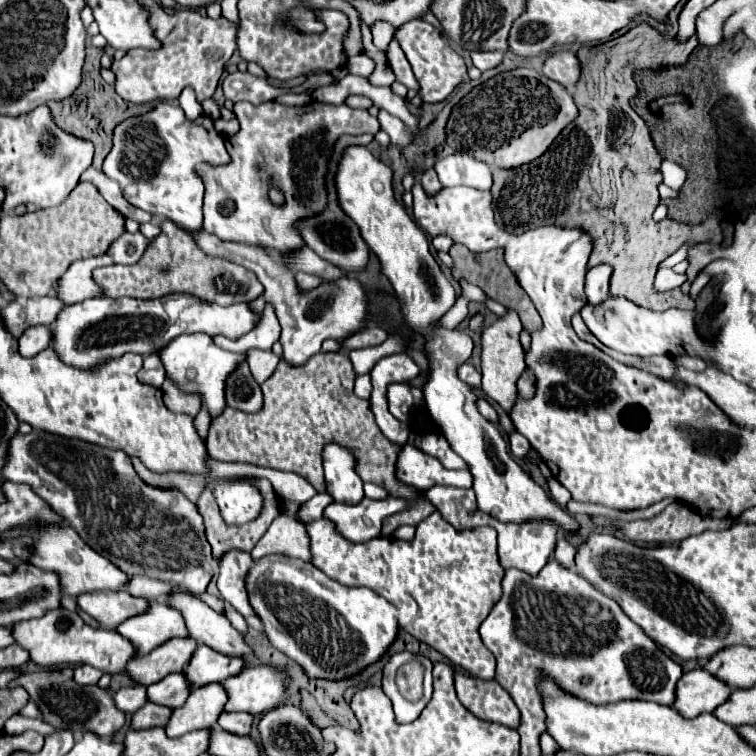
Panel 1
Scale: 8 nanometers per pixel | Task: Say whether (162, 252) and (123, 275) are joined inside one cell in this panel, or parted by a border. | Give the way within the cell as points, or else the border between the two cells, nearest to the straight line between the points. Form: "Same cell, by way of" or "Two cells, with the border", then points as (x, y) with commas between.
Same cell, by way of (155, 279), (147, 286)

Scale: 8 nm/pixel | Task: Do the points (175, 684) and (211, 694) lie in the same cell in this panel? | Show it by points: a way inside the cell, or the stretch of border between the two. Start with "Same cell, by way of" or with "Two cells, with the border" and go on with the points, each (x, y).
Two cells, with the border (172, 711), (176, 710), (177, 708), (180, 708), (183, 704), (185, 704), (187, 698), (189, 697), (189, 694), (192, 692), (192, 689)

